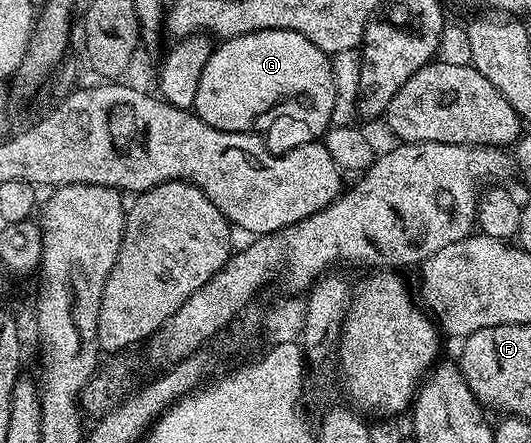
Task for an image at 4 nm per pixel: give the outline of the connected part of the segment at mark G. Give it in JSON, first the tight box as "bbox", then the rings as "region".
{"bbox":[192,29,337,133],"region":[[[271,29],[240,35],[214,46],[207,65],[203,65],[192,110],[220,131],[265,133],[280,119],[328,128],[329,107],[337,107],[332,58],[299,33]]]}

